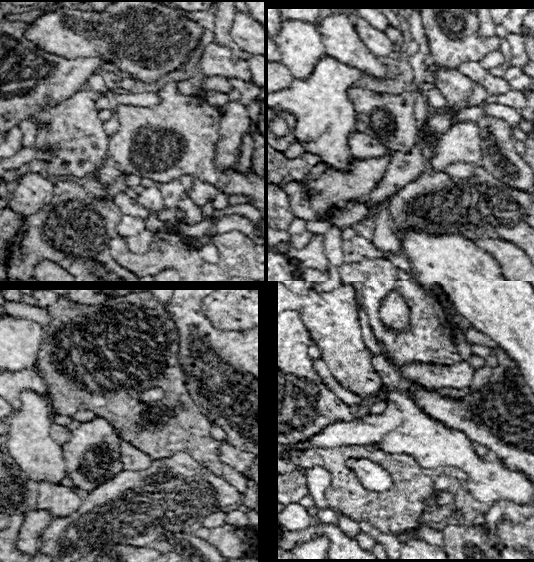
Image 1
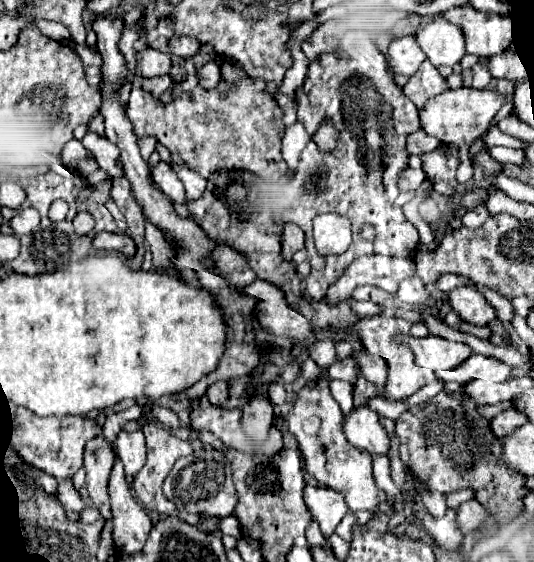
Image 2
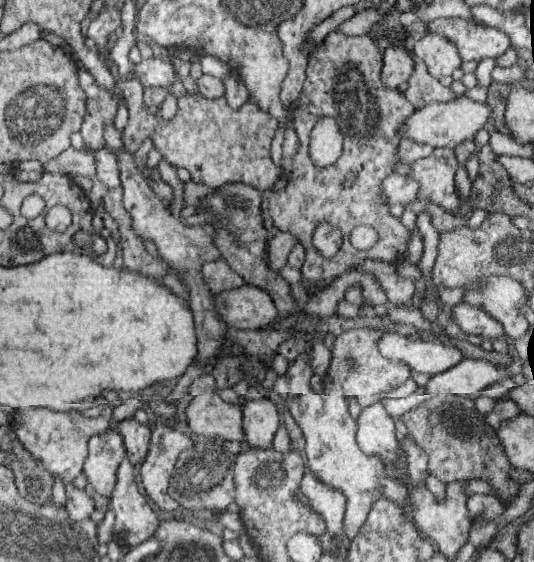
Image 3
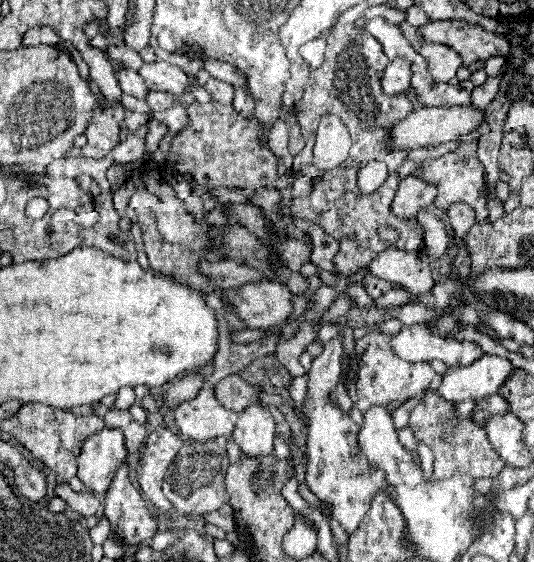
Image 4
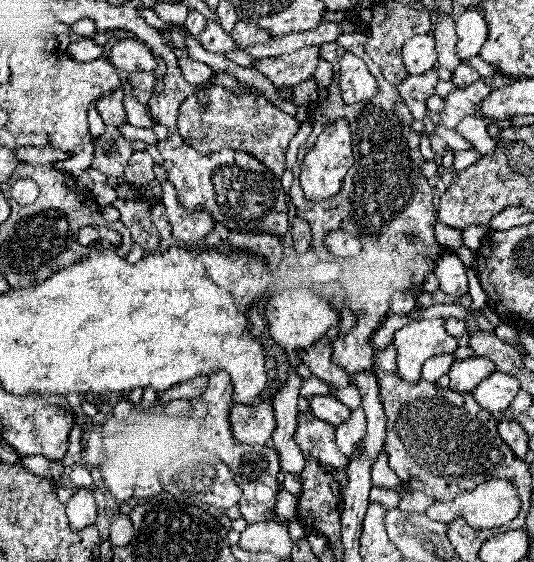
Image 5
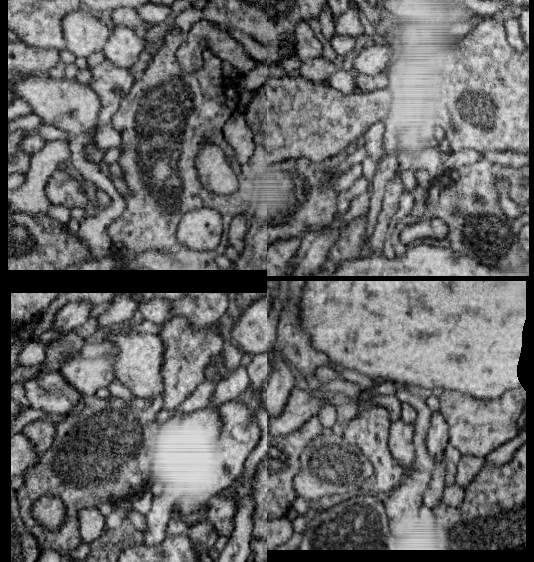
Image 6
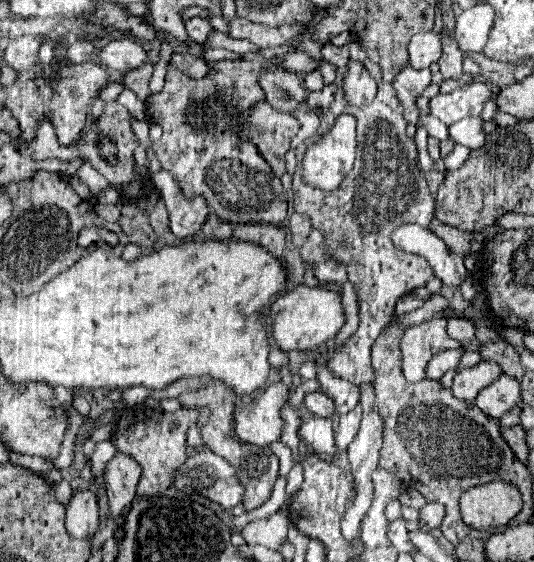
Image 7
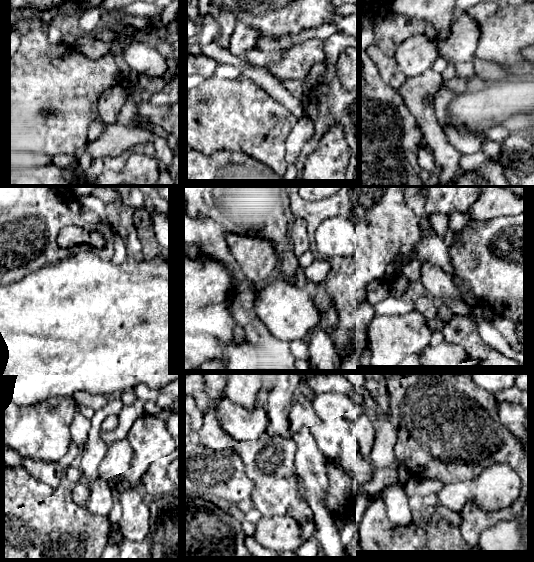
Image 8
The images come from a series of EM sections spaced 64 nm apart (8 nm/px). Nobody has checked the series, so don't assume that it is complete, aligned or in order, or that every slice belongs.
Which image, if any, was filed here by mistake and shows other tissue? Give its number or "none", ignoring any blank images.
1

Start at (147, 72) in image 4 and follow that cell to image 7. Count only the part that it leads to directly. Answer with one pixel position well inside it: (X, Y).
(123, 55)

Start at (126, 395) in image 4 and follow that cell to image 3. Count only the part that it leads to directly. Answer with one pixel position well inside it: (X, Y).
(126, 411)

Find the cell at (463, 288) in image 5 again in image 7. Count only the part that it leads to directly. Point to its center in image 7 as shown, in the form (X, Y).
(415, 240)

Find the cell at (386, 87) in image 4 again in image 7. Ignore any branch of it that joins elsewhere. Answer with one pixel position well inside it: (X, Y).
(425, 48)

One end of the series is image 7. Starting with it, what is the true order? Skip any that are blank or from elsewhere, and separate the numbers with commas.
7, 5, 8, 6, 2, 3, 4

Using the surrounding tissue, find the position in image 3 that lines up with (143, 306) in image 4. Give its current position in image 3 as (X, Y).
(117, 309)

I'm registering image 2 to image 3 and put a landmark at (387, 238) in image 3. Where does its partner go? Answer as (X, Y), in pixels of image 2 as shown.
(392, 232)

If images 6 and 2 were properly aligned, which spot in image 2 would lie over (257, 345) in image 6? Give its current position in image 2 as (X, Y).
(297, 339)

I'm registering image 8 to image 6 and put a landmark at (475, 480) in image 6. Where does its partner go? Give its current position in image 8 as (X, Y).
(43, 490)

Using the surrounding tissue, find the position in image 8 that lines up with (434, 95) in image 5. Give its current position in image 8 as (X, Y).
(430, 94)

